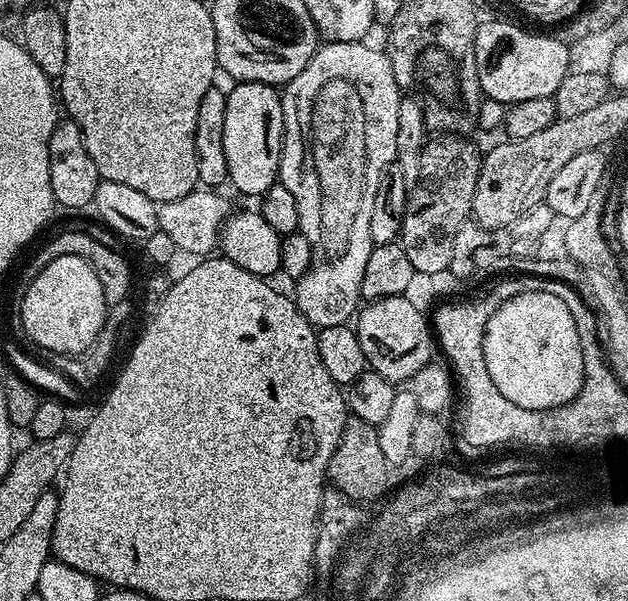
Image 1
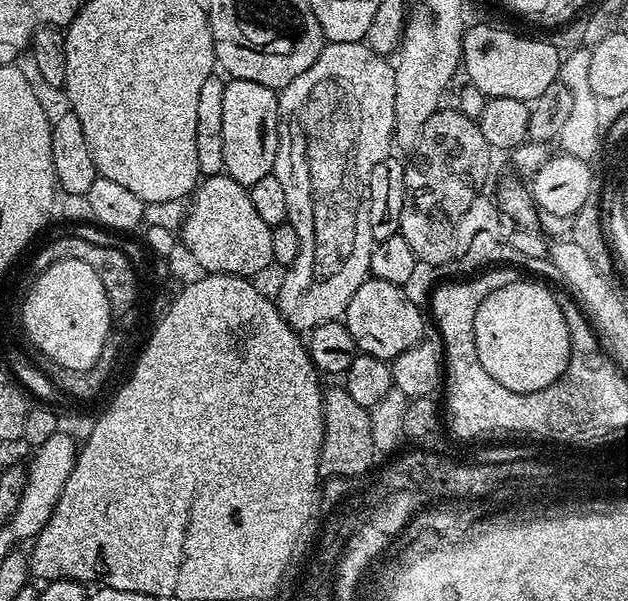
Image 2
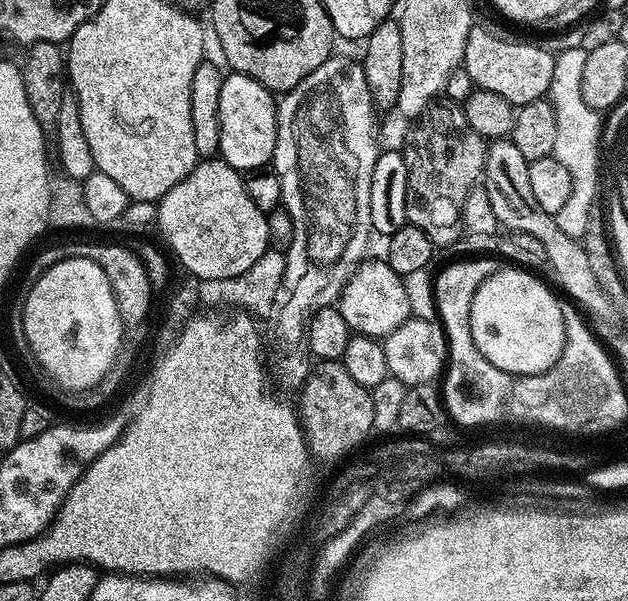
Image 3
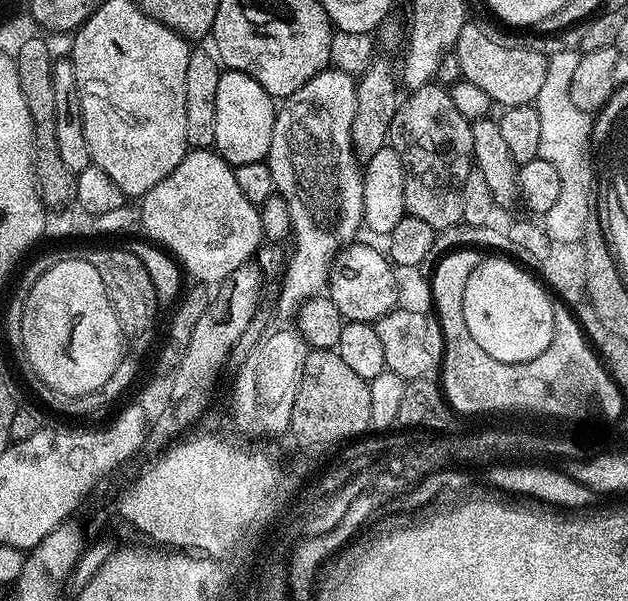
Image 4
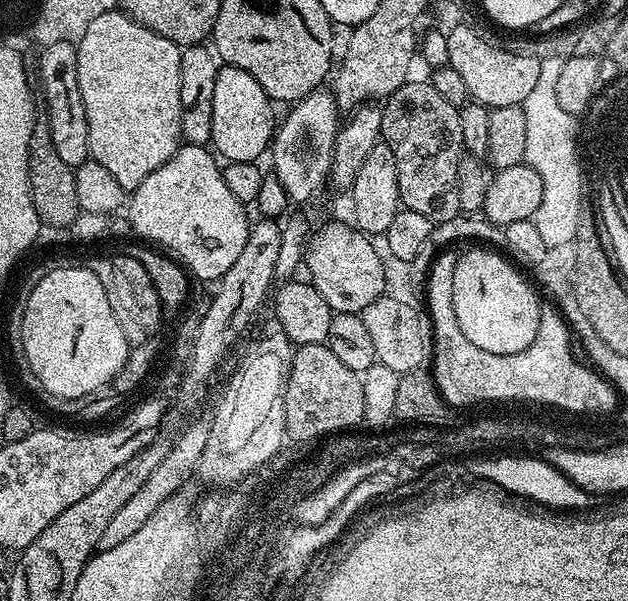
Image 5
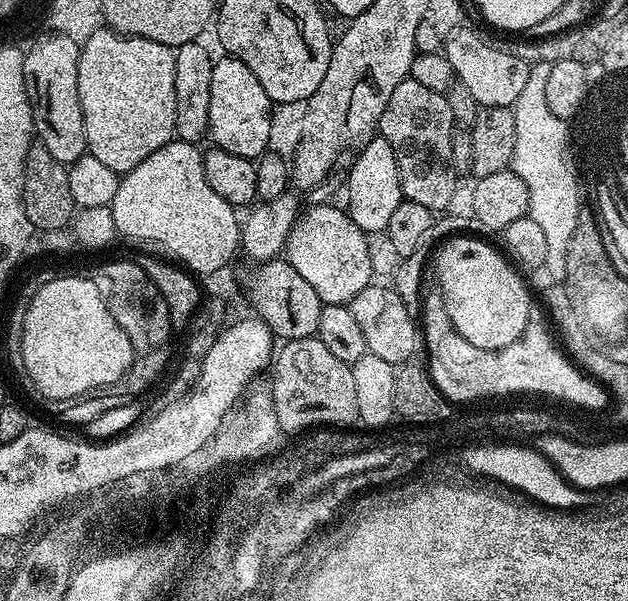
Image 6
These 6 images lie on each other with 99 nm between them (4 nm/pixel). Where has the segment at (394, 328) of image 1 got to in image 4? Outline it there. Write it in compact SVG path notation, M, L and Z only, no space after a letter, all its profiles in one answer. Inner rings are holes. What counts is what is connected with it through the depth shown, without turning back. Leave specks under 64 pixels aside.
M349 243L332 263L332 275L328 278L326 295L338 306L345 321L363 320L375 322L397 307L396 274L387 255L368 244Z

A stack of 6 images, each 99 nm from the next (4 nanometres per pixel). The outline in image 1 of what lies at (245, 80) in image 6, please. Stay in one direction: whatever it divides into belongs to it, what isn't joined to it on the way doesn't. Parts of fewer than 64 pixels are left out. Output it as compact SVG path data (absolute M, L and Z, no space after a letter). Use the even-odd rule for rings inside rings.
M236 82L226 92L226 127L222 130L222 146L226 146L228 180L244 196L259 198L270 186L278 182L282 171L282 142L284 141L284 115L282 114L281 93L271 84L258 82Z

